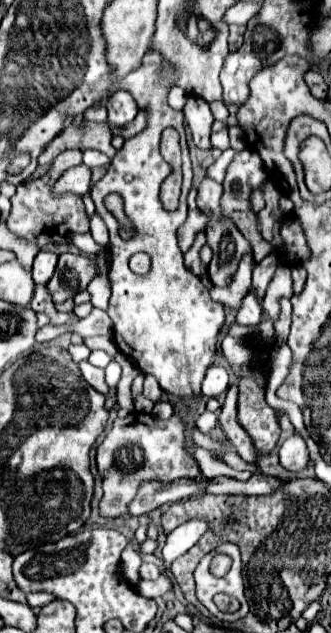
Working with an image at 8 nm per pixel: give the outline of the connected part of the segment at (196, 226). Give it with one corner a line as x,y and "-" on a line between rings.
189,201
189,217
179,229
179,249
185,253
191,247
195,233
203,231
205,227
207,227
207,217
191,217
191,201

